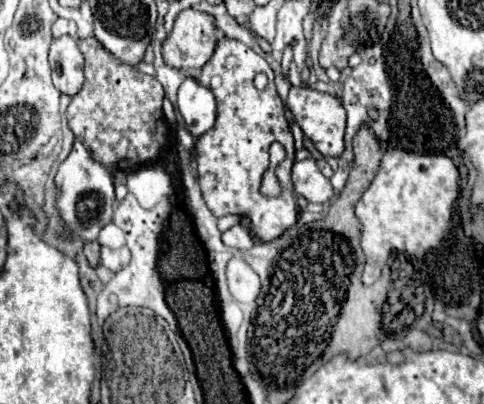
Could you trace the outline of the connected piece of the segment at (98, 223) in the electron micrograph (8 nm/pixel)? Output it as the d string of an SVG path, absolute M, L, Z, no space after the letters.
M82 139L74 141L70 155L58 167L56 187L58 187L58 209L72 235L80 237L82 241L94 241L98 237L98 231L112 219L114 183L108 167L92 157L92 151L84 145Z

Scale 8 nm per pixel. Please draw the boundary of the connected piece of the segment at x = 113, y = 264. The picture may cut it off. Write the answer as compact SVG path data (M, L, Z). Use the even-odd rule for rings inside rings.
M102 247L102 253L100 253L100 263L104 267L108 267L110 271L118 271L122 269L126 263L130 261L130 251L126 247L122 249L110 249L110 247Z

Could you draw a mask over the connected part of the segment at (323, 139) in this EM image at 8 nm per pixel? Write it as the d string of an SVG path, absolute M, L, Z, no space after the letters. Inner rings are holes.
M306 85L302 87L292 87L290 95L286 99L286 107L294 113L296 123L302 127L304 135L314 143L314 147L324 155L324 157L338 157L344 151L344 127L346 127L346 111L340 103L340 99L310 89Z

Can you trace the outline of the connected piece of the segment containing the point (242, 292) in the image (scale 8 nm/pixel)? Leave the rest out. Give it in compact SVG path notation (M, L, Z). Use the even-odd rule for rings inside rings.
M230 259L226 269L226 279L230 293L236 301L254 303L260 293L260 277L256 271L242 259Z

